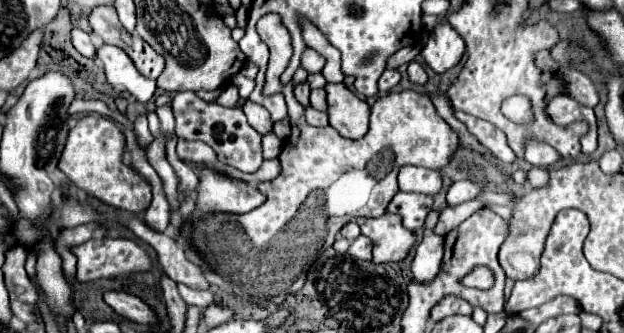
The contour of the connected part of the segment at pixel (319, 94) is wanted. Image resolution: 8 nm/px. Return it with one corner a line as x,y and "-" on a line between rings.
312,89
310,93
310,105
318,111
326,111
326,91
324,89

